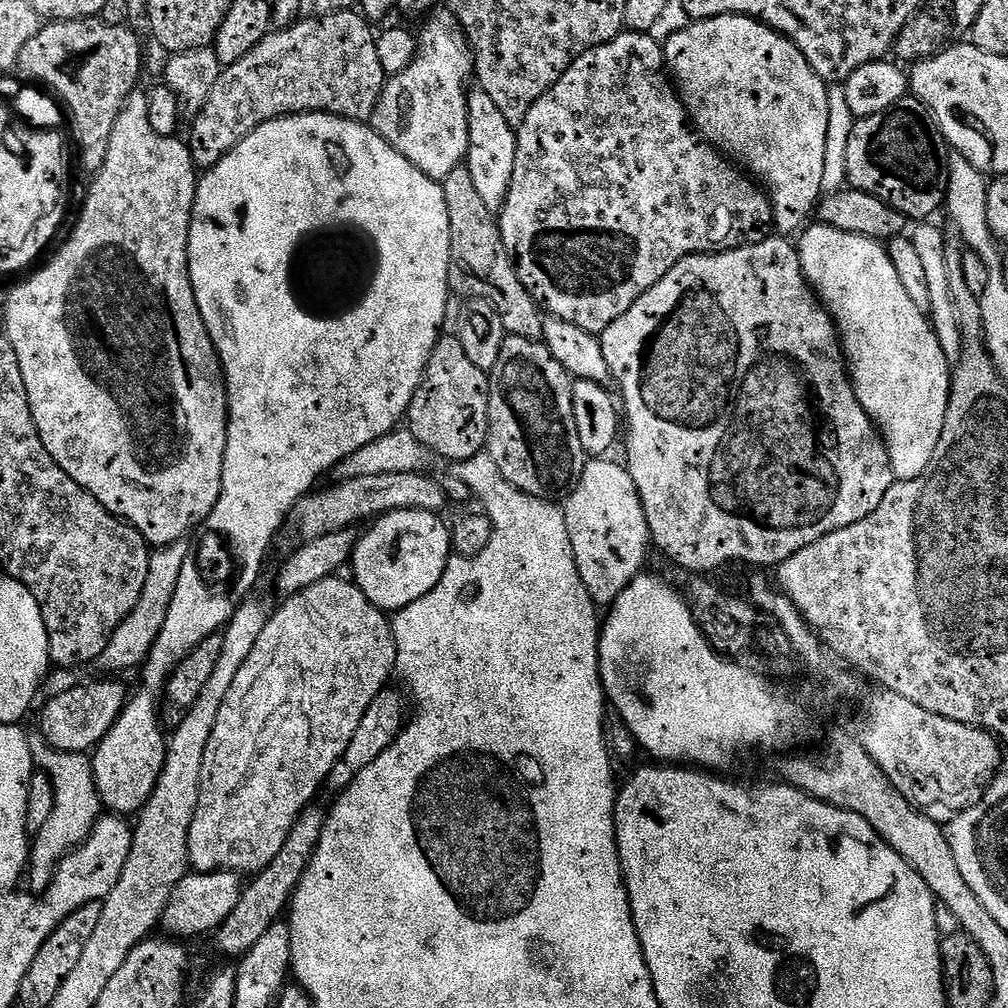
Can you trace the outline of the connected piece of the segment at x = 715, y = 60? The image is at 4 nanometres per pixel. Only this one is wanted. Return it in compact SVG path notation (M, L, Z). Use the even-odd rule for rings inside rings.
M711 16L708 20L698 20L689 23L689 28L676 32L667 41L663 41L664 62L675 87L680 94L680 101L696 129L705 140L711 142L719 151L734 158L737 165L743 166L766 189L772 201L772 218L774 228L780 234L799 233L813 219L818 208L818 201L823 193L822 178L825 173L827 126L830 125L828 105L829 85L810 66L810 62L802 54L802 50L787 36L755 20L753 16Z

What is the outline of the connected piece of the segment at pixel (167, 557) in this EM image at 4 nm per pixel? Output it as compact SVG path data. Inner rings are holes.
M189 537L172 542L164 548L155 549L148 560L146 586L139 596L138 606L131 611L130 615L119 624L118 630L108 640L106 650L99 655L96 661L97 667L108 671L108 674L120 674L124 670L141 667L147 660L154 642L165 625L166 613L173 601L174 591L177 589L178 579L181 578L182 570L187 567L188 561L194 552L194 544Z

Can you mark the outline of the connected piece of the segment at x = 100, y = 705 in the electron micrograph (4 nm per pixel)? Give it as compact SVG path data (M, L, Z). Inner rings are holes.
M104 678L93 684L80 682L66 694L49 699L40 712L40 728L45 740L60 752L91 753L106 734L114 726L114 722L122 714L125 704L128 703L129 689L119 684L119 679Z

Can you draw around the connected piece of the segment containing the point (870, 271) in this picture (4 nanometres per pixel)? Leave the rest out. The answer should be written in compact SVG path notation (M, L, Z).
M819 222L805 227L800 238L798 251L804 277L819 296L820 303L832 315L836 331L840 333L840 343L844 346L852 388L872 423L880 429L890 454L892 473L897 480L918 478L932 464L942 438L942 426L946 426L946 410L950 406L952 389L950 357L945 354L931 319L914 304L902 286L888 249L881 241L846 234Z

